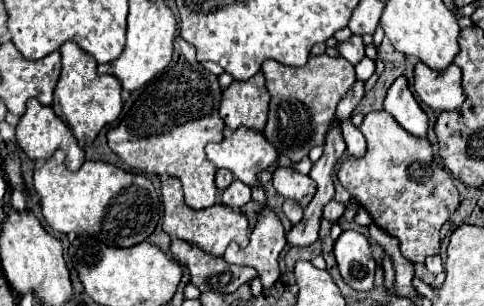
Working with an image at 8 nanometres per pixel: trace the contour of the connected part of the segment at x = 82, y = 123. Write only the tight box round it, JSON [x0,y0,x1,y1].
[52,42,122,144]

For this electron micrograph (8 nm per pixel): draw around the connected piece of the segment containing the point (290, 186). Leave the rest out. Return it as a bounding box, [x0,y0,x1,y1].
[272,166,316,208]

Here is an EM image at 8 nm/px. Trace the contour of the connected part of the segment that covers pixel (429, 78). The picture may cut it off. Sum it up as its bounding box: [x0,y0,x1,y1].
[414,62,466,112]

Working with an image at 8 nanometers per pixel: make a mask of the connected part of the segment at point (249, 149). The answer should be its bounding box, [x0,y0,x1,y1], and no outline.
[206,128,278,186]

